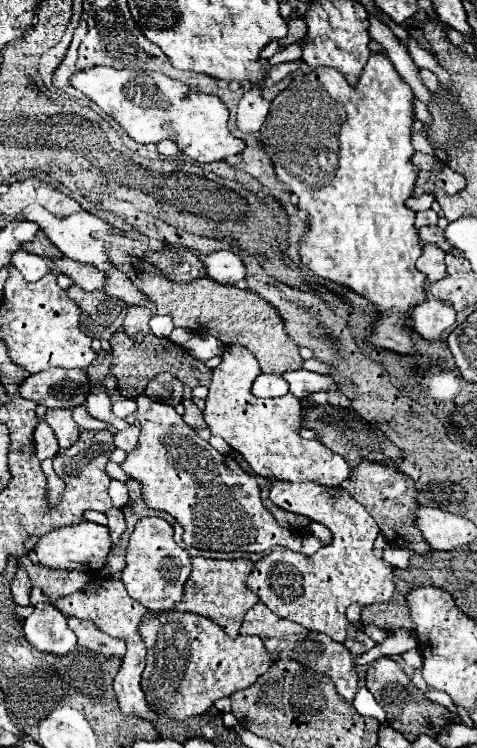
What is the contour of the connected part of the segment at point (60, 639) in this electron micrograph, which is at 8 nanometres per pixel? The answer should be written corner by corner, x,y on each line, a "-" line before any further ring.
38,604
24,620
26,640
40,652
64,656
74,652
78,638
66,624
66,616
52,604

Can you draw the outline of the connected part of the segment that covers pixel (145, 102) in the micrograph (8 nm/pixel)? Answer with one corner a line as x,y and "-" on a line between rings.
94,66
92,70
76,72
70,78
70,84
86,94
92,102
96,102
106,114
110,114
124,130
126,134
140,142
140,144
158,144
160,140
176,140
178,148
194,158
196,162
218,162
228,156
236,156
238,152
244,152
246,142
242,138
236,138
228,130
228,110
214,94
200,94
200,92
188,92
188,86
180,80
172,80
166,74
160,72
138,72
138,70
116,70
110,66

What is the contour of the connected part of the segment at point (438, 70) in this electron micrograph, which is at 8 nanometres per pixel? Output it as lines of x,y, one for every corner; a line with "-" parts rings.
414,38
406,40
406,46
408,46
408,52
412,52
410,56
412,56
412,60
414,60
414,64
416,64
416,66
432,70
432,72
438,76
438,80
440,80
442,84
452,84
450,74
448,74
448,72
446,72
438,62
436,62
436,58
434,58
430,52
422,50

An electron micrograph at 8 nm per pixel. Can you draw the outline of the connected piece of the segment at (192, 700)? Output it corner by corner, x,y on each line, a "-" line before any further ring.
162,612
140,628
140,636
148,650
142,674
146,700
158,716
170,716
174,720
204,714
216,700
250,688
274,666
274,660
270,660
258,636
240,634
230,638
218,624
200,614

